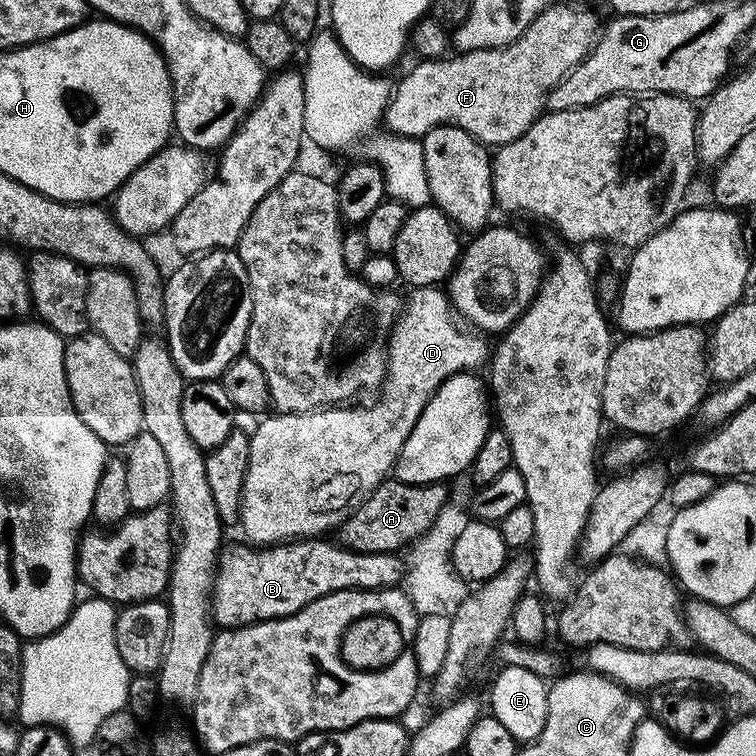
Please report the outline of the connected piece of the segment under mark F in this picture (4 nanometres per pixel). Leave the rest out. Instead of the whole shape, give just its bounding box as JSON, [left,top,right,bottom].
[383,2,602,146]

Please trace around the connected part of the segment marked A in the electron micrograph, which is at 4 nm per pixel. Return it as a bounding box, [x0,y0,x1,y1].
[339,478,449,553]

